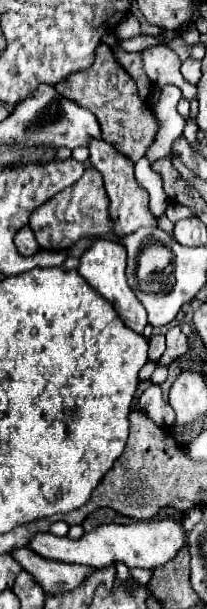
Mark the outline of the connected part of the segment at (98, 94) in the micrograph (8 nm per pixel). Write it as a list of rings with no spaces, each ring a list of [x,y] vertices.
[[[99,45],[97,47],[97,59],[95,63],[88,69],[71,74],[67,79],[57,83],[55,89],[61,97],[71,99],[75,101],[77,105],[89,109],[99,125],[101,125],[101,131],[103,131],[103,139],[111,145],[117,147],[117,151],[121,151],[125,157],[129,157],[133,163],[137,163],[149,143],[153,141],[155,137],[155,129],[157,129],[157,123],[155,123],[155,115],[151,113],[151,109],[139,99],[137,95],[137,85],[135,81],[115,61],[113,57],[113,51],[107,47],[107,45]]]

